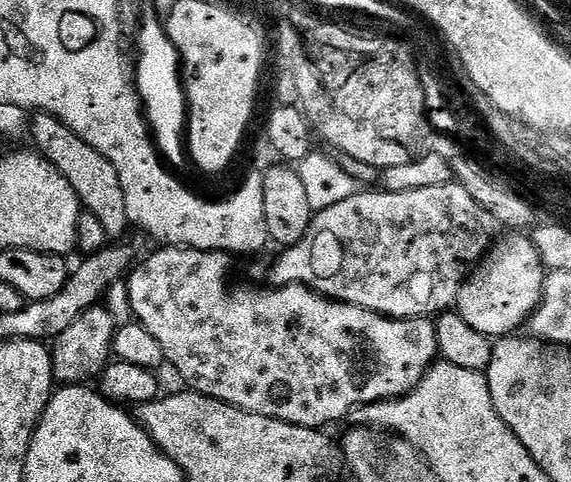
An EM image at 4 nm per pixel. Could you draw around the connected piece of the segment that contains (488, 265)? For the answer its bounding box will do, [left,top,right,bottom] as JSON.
[454,234,546,340]

